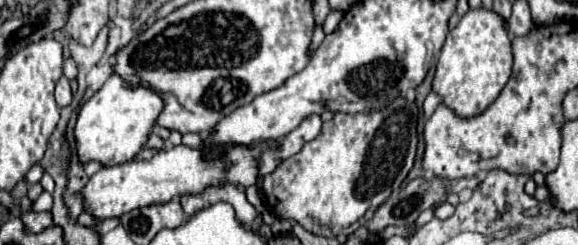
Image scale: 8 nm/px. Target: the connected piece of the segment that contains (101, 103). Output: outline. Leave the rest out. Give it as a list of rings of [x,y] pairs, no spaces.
[[[111,75],[79,111],[75,125],[79,159],[83,163],[99,161],[107,167],[133,161],[141,147],[145,147],[149,133],[157,123],[159,113],[163,111],[163,105],[163,99],[155,91],[139,85],[129,85],[119,75]]]

